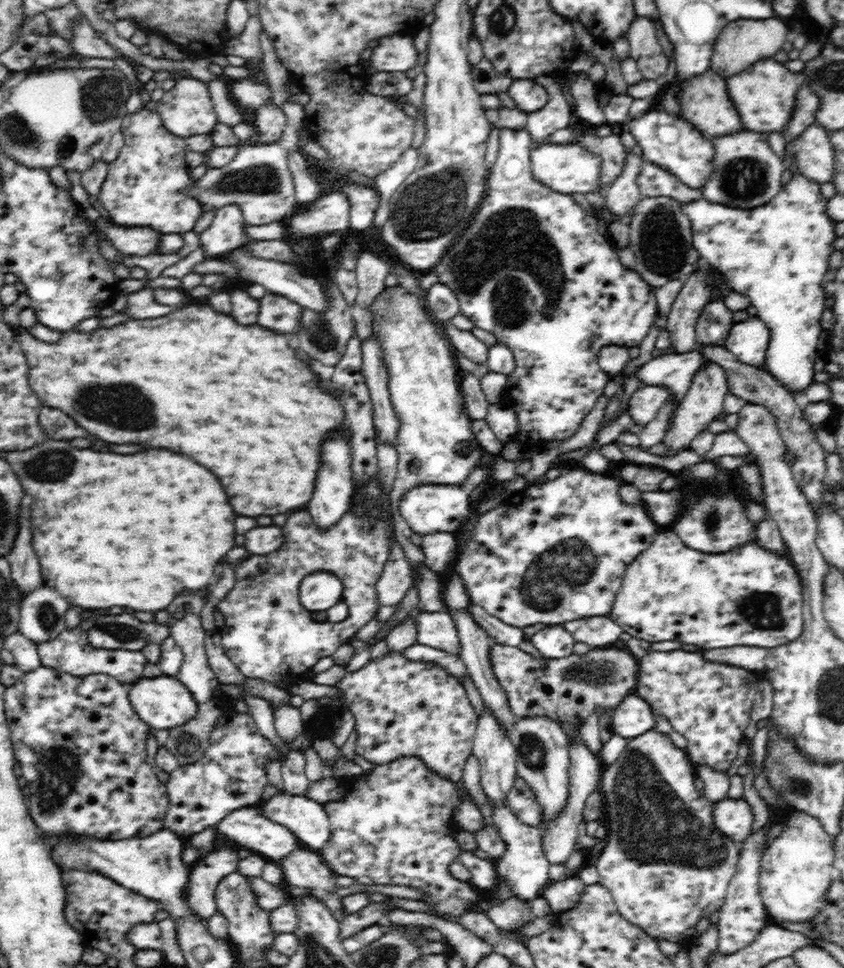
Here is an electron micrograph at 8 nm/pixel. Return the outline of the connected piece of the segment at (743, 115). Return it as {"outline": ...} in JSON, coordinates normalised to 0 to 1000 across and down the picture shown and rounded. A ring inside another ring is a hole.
{"outline":[[[905,60],[882,69],[876,75],[860,82],[863,98],[874,115],[880,132],[904,139],[914,136],[927,136],[937,123],[943,104],[943,97],[949,89],[945,76],[929,70],[925,64]]]}

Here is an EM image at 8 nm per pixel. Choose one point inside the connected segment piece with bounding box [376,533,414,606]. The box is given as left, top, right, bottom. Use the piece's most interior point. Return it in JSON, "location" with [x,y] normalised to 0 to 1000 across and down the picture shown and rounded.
{"location":[470,597]}

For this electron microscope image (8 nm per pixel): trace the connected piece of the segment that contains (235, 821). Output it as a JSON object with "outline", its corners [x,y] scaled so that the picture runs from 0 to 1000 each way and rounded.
{"outline":[[[303,833],[289,834],[269,841],[258,849],[257,857],[275,870],[280,870],[281,875],[293,876],[306,881],[314,888],[332,888],[350,878],[363,876],[357,867],[348,864],[344,857],[326,852],[323,848],[315,845],[315,842],[310,842]]]}

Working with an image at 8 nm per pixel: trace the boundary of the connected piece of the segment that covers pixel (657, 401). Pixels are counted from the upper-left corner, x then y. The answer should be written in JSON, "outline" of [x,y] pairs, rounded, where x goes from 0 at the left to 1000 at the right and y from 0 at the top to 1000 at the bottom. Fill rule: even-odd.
{"outline":[[[762,398],[746,410],[743,425],[756,440],[765,441],[794,409],[786,399]]]}

